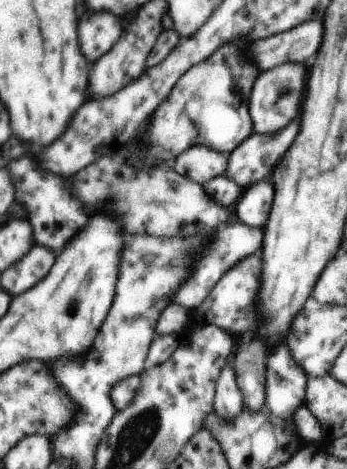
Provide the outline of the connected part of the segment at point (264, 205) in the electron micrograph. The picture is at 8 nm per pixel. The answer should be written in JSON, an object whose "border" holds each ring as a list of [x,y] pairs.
{"border":[[[260,181],[242,191],[236,202],[236,217],[252,227],[264,227],[270,215],[274,189],[268,181]]]}

